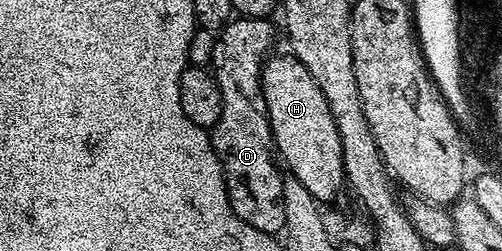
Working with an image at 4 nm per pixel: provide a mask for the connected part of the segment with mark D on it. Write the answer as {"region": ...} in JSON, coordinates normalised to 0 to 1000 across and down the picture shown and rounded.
{"region":[[[470,68],[438,112],[434,183],[428,191],[426,295],[442,371],[442,450],[418,514],[422,586],[446,677],[466,849],[482,865],[490,896],[506,896],[506,912],[532,936],[564,924],[570,880],[562,785],[568,701],[558,697],[562,665],[546,598],[530,402],[518,335],[518,271],[526,263],[526,239],[536,231],[544,199],[542,167],[550,155],[542,84],[534,68]]]}

